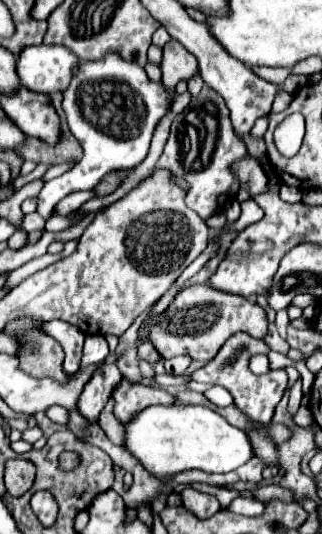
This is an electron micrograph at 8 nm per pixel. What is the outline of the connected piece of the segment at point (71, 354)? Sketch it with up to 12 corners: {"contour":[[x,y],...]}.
{"contour":[[65,321],[41,327],[65,351],[63,369],[79,367],[85,333]]}

